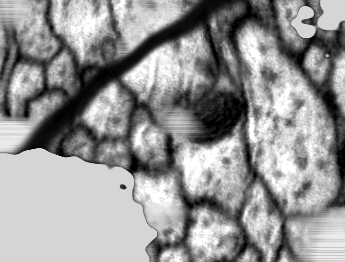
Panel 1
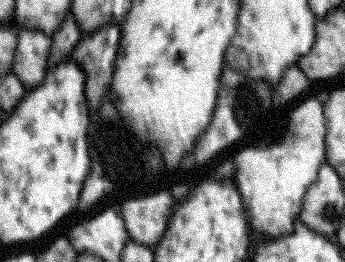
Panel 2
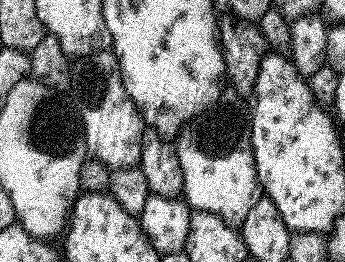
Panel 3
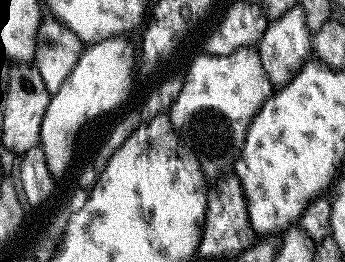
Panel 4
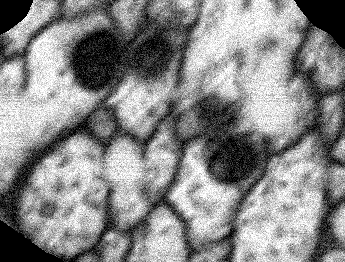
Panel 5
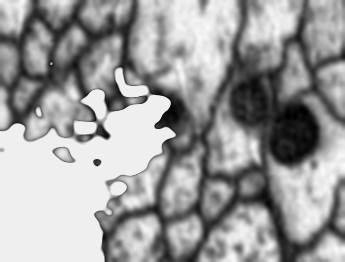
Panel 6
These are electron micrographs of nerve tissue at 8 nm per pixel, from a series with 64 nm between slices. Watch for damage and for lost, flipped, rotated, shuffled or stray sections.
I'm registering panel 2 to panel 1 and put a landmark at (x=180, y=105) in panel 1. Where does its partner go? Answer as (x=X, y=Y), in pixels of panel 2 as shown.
(x=155, y=144)

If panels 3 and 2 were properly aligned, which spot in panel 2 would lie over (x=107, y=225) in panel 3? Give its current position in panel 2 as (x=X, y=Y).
(x=208, y=219)

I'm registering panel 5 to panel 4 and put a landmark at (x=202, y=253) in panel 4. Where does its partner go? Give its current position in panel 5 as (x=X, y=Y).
(x=299, y=71)

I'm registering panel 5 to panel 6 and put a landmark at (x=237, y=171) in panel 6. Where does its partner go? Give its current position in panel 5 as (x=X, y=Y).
(x=120, y=123)

